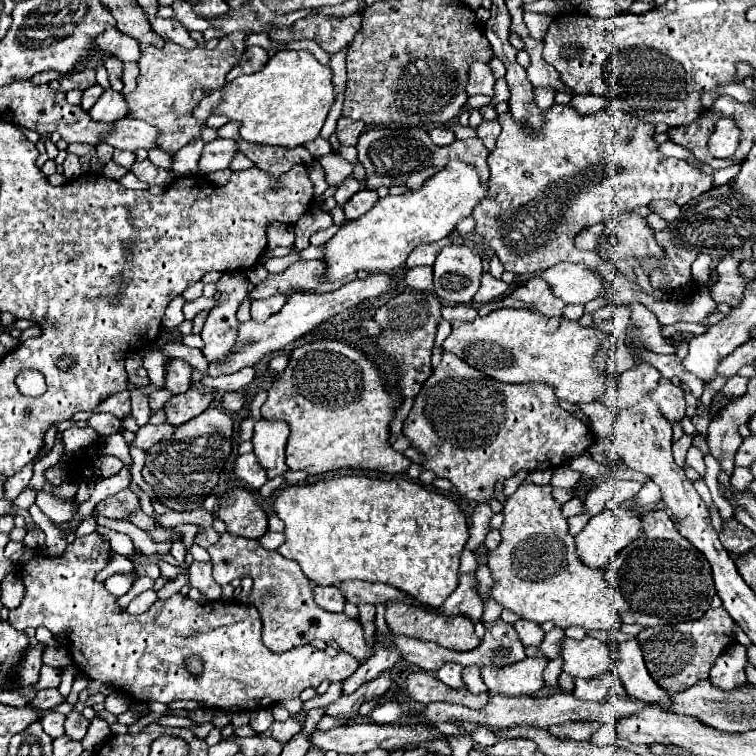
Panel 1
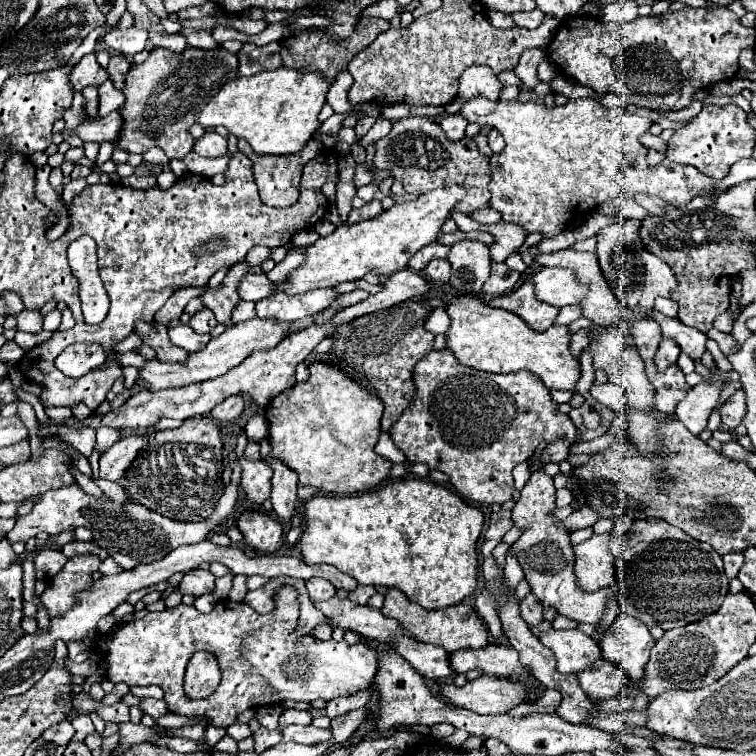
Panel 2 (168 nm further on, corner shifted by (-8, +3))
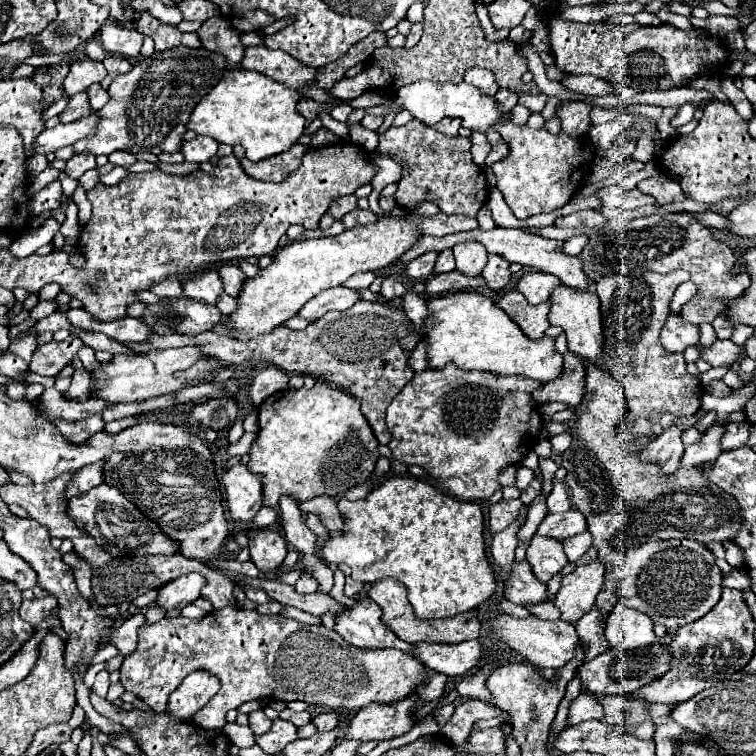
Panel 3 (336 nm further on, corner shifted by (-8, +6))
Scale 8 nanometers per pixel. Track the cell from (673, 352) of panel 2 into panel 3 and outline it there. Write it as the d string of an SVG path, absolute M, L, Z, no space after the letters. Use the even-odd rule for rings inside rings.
M670 314L668 322L660 332L660 342L666 352L684 352L688 346L698 344L698 338L698 326L684 322L680 314Z

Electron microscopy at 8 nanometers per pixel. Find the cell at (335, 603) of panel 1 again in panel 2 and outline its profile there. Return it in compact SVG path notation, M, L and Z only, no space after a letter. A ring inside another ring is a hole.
M308 579L306 589L308 589L308 595L312 601L326 601L326 599L334 597L334 585L326 579Z

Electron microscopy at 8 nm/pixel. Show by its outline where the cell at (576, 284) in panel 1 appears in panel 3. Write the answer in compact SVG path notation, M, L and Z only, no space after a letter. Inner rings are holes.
M526 272L516 284L516 288L526 296L530 304L540 304L550 300L554 288L558 286L560 286L558 276L550 276L544 272Z

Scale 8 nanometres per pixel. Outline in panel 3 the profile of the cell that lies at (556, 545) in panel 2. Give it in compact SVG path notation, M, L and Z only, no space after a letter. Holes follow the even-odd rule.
M538 534L532 536L530 546L526 548L526 560L534 576L544 584L568 564L562 542L546 540L546 536L538 536Z

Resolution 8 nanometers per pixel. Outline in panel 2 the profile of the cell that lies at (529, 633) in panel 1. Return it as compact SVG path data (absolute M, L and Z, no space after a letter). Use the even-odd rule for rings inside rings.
M528 593L522 601L520 601L520 615L528 625L538 625L542 621L542 605L540 601L534 597L534 593Z

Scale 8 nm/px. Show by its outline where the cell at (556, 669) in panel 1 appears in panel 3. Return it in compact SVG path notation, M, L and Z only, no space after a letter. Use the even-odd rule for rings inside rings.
M466 700L464 704L460 704L456 708L450 722L440 732L455 746L462 745L470 736L472 724L480 718L484 718L484 720L500 718L502 722L506 722L510 718L510 714L506 714L506 712L494 708L494 706L488 706L482 700Z

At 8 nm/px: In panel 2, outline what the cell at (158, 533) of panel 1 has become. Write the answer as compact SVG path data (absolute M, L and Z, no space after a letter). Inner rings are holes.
M234 473L234 479L226 487L226 493L216 505L214 515L208 521L198 521L198 523L182 523L182 521L172 521L166 519L134 501L126 503L116 503L108 495L102 497L92 497L80 489L80 485L70 485L70 487L60 487L54 491L46 491L40 495L40 499L34 503L32 511L24 517L16 519L14 529L6 535L10 543L18 539L30 539L40 531L46 531L48 535L58 535L62 531L74 529L74 527L88 527L94 533L94 541L108 551L108 555L122 567L122 569L134 569L138 565L148 565L164 559L170 551L174 551L180 545L190 545L190 543L200 543L212 533L234 509L236 503L236 487L238 487L238 473Z

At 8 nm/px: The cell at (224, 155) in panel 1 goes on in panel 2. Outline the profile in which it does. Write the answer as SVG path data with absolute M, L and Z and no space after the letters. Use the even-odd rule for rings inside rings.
M208 131L204 137L200 137L194 143L194 151L202 157L220 157L226 153L226 147L228 147L228 141L214 131Z

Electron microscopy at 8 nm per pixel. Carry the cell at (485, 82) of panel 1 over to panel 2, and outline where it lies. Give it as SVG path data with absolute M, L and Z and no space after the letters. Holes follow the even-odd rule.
M470 65L458 77L458 97L470 99L472 95L486 95L488 99L498 99L502 83L486 65Z

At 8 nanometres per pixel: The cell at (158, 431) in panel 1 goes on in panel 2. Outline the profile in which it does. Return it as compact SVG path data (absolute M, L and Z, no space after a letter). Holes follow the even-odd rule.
M134 435L114 443L100 457L100 477L108 481L118 481L144 445L146 445L146 437L134 437Z

